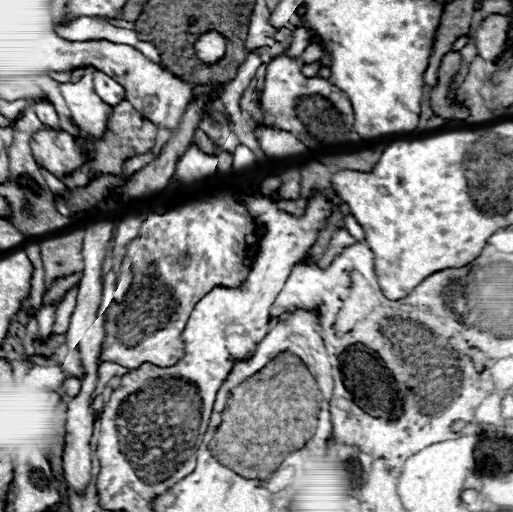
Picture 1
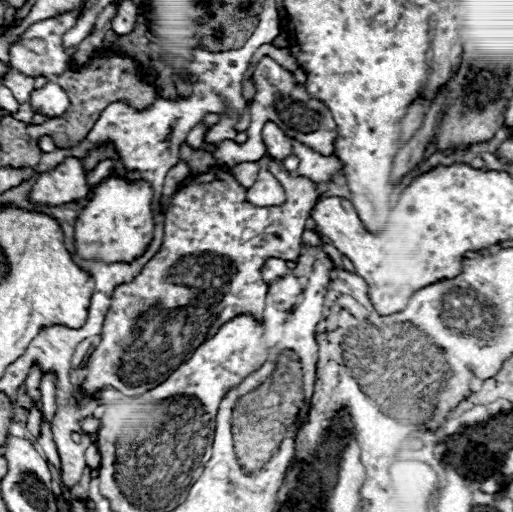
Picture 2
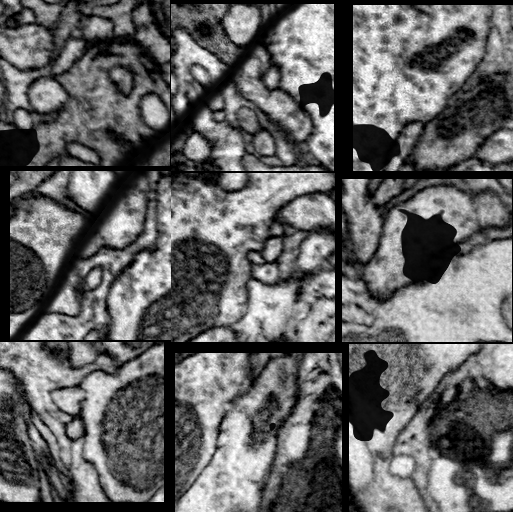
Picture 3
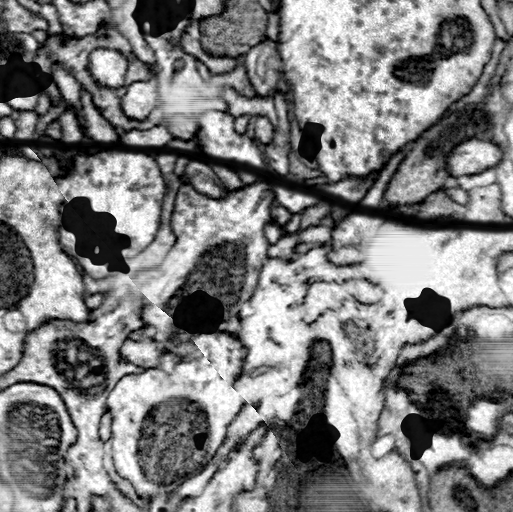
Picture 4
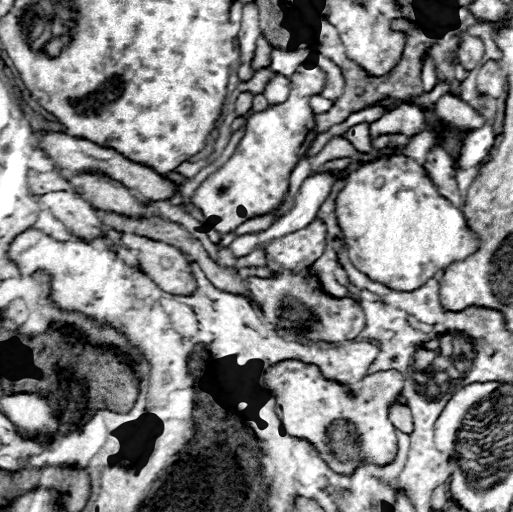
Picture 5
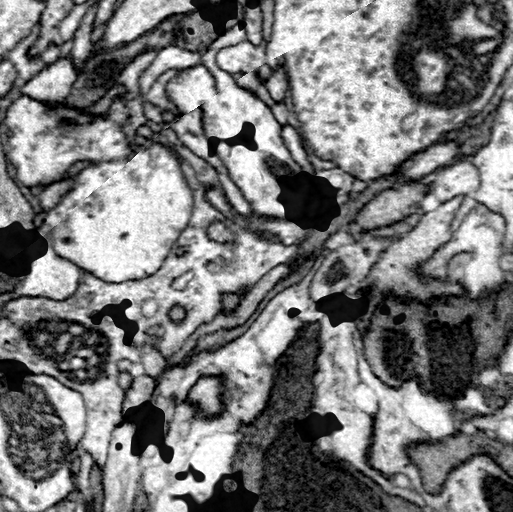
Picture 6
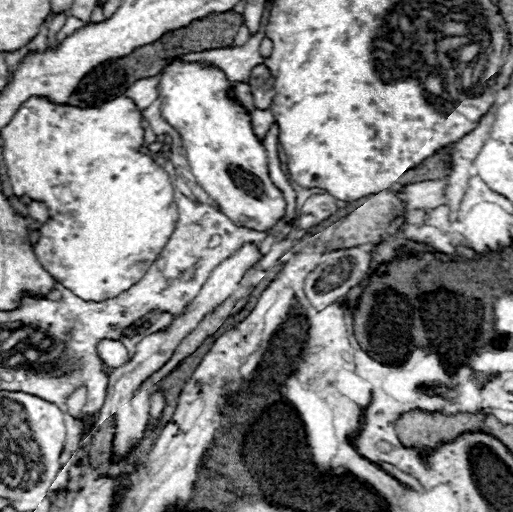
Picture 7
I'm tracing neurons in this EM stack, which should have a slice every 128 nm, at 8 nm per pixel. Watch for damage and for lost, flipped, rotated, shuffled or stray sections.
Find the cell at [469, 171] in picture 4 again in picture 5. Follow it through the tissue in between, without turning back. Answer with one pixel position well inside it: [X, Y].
[77, 155]

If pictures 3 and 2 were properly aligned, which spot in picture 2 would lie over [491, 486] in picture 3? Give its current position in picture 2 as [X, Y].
[489, 487]

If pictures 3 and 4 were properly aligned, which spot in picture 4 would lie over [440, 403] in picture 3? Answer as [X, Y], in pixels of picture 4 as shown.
[433, 388]

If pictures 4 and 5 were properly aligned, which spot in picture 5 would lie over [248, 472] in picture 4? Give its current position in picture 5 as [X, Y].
[271, 473]

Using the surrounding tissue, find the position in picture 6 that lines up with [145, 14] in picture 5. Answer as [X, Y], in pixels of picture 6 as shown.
[376, 8]

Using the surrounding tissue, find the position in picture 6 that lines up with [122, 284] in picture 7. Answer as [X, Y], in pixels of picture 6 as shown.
[141, 268]

